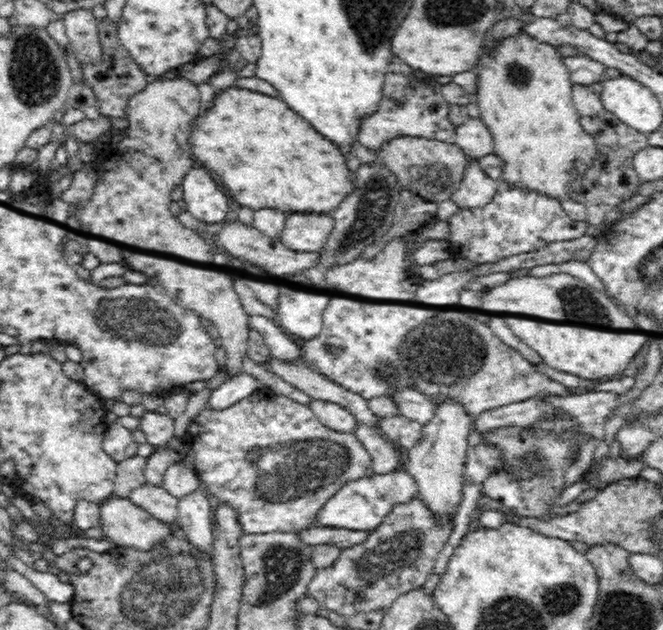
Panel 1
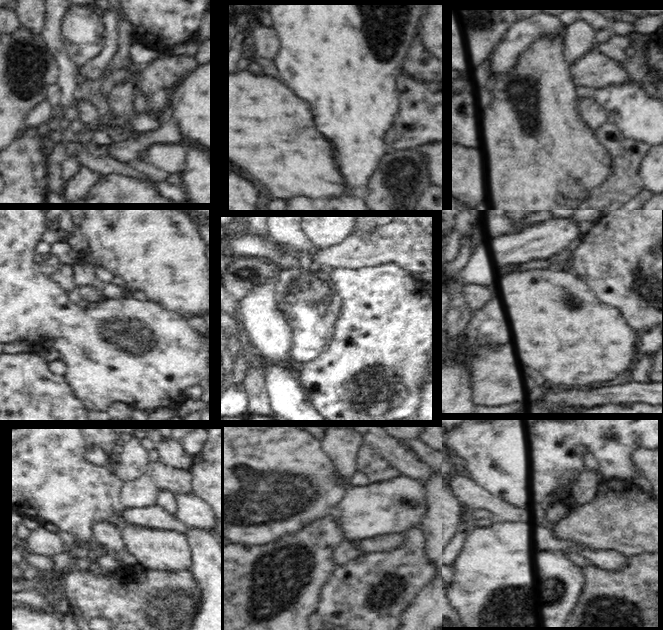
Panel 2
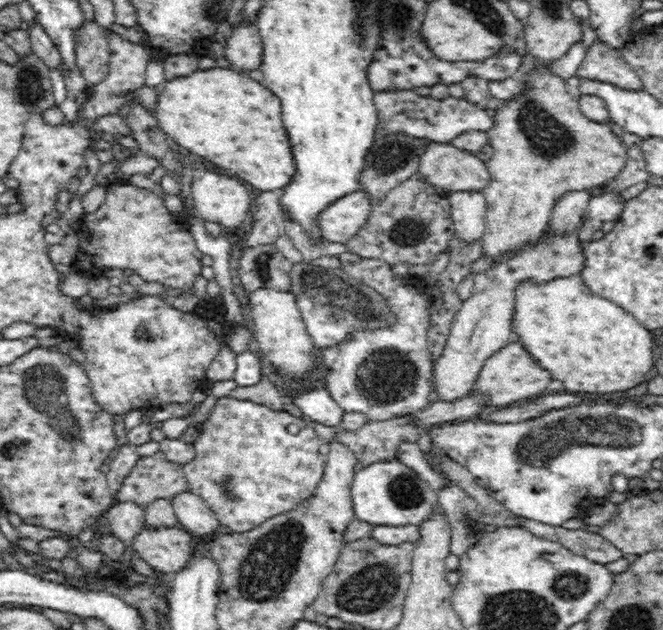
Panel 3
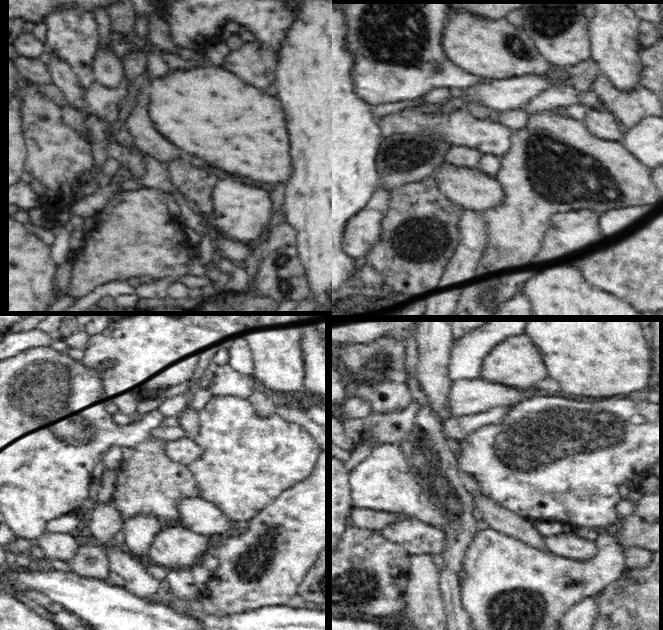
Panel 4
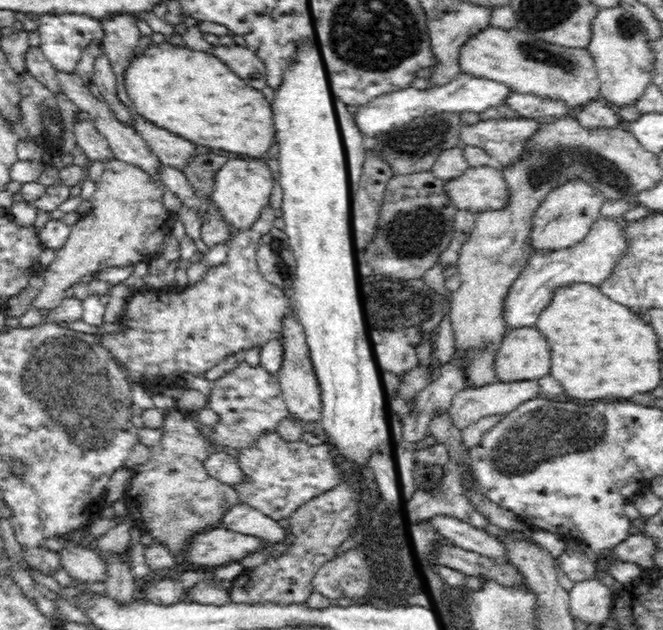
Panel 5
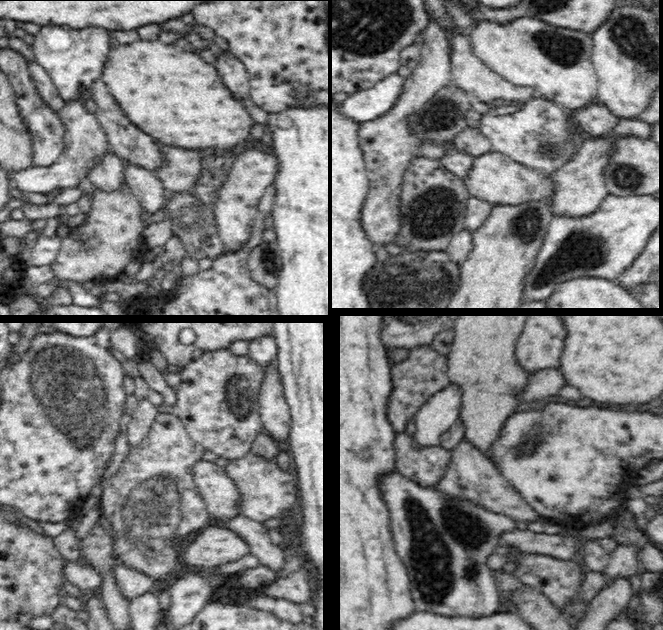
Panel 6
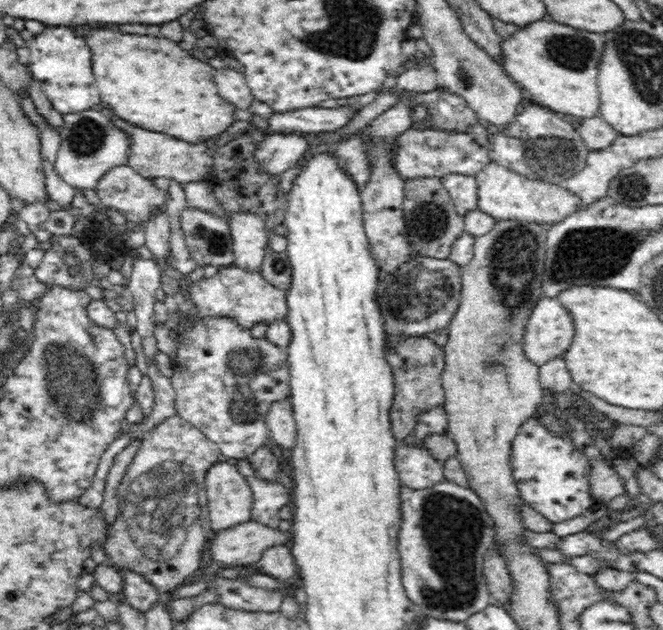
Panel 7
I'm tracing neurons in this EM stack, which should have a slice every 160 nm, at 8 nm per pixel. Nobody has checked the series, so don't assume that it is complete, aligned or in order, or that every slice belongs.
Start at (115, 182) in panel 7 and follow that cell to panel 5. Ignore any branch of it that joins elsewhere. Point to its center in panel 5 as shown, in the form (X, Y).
(96, 148)

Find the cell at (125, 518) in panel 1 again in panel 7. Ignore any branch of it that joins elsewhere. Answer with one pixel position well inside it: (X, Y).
(242, 545)

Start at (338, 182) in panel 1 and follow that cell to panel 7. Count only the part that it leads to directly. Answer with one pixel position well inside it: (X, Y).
(150, 82)

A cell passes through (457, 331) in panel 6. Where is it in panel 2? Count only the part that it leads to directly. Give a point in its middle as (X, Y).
(541, 160)

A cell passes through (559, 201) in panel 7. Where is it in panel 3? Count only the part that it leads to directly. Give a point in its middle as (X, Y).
(450, 169)

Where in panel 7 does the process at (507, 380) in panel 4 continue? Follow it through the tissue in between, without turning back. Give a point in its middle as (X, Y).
(549, 332)

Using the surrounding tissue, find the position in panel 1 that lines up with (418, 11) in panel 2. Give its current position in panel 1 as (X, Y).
(400, 14)

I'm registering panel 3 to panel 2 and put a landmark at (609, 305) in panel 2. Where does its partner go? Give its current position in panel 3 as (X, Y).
(622, 306)

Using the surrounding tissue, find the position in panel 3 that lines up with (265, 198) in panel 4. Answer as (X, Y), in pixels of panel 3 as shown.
(251, 190)

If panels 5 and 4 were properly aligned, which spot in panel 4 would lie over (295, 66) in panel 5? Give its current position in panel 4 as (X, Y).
(295, 67)

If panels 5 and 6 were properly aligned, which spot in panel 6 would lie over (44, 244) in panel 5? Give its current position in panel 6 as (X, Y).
(36, 256)

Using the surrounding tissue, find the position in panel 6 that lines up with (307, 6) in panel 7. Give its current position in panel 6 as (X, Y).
(308, 10)

